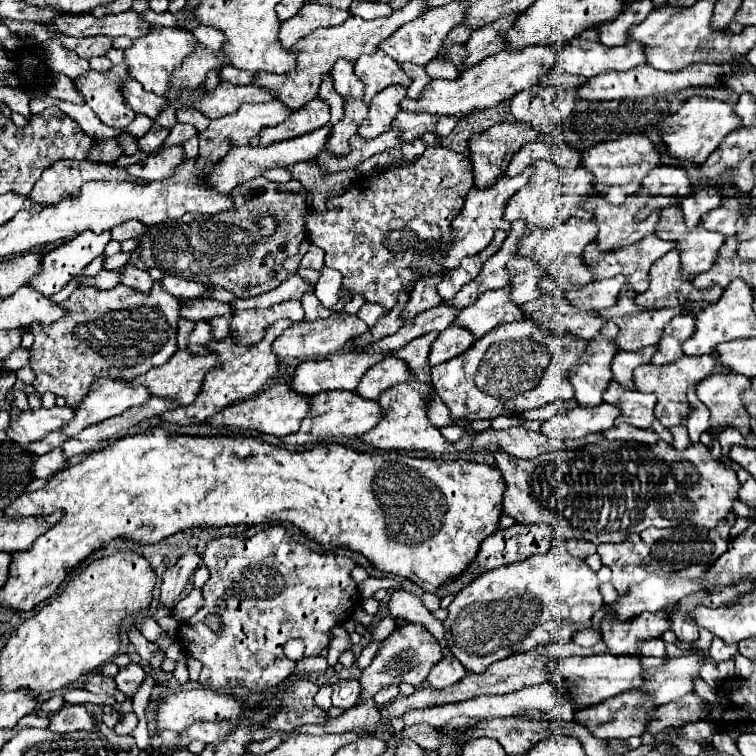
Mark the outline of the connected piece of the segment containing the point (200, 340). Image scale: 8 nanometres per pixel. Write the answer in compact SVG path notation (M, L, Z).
M196 322L196 328L192 330L188 338L188 352L190 354L206 354L208 352L208 340L212 340L212 330L208 322Z

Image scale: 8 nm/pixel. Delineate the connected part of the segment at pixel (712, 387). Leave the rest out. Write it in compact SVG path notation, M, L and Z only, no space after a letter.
M712 374L704 378L696 386L696 396L710 410L710 428L708 432L716 432L718 428L732 426L742 436L750 434L750 418L740 402L740 396L750 380L740 378L736 374Z

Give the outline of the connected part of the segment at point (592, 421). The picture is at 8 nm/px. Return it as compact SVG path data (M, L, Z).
M600 404L594 408L572 408L546 420L540 432L548 438L582 438L588 432L602 432L614 426L614 418L620 416L616 406Z

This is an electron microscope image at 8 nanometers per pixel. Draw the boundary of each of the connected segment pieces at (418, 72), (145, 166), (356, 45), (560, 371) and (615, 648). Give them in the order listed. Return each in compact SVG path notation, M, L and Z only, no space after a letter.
M404 64L402 70L406 72L406 76L412 80L412 84L408 86L408 92L406 92L406 98L416 98L420 94L420 90L428 84L430 76L426 74L424 66L412 66L412 64Z
M172 146L164 148L158 154L150 154L144 160L128 166L128 174L134 180L160 180L172 176L172 172L182 164L184 160L184 148L182 146Z
M408 2L408 6L404 6L402 10L394 12L388 18L376 18L376 20L362 20L356 16L350 16L344 24L340 26L330 26L330 28L320 28L314 30L312 34L304 36L300 42L296 42L292 46L292 50L296 50L296 68L290 70L284 76L274 76L274 74L264 74L260 72L252 84L266 88L274 94L276 100L280 100L286 108L290 110L298 110L300 106L304 106L306 102L310 102L312 98L318 96L318 88L322 84L322 74L332 70L332 62L336 62L336 58L348 58L348 62L356 62L358 56L362 54L372 54L376 52L376 46L390 38L392 32L396 32L400 26L404 26L406 22L416 20L420 14L424 12L424 2Z
M510 322L492 330L492 334L478 338L464 354L432 368L434 392L450 410L452 424L494 420L498 416L520 416L530 408L540 408L554 400L572 400L572 384L568 382L568 366L584 354L584 342L578 338L544 338L532 322Z
M664 612L642 614L636 622L608 622L602 620L602 640L612 656L640 656L640 642L660 638L668 628L670 620Z

